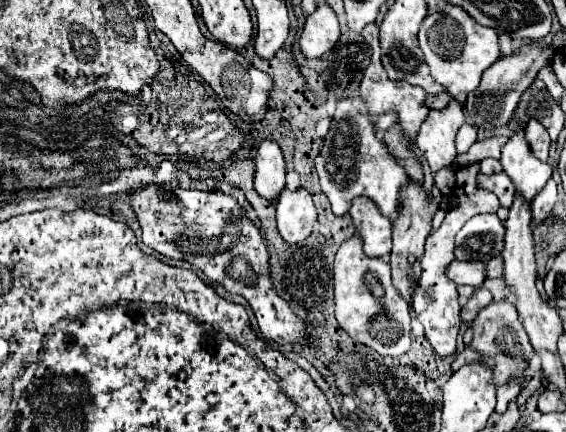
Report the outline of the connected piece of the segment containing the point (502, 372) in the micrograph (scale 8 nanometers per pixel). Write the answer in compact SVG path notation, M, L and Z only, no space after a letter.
M509 300L491 302L487 308L483 308L479 312L479 316L475 318L475 322L471 326L473 326L473 340L467 348L479 352L481 356L495 360L495 366L493 366L495 386L499 388L499 386L505 386L505 382L517 380L521 384L521 388L525 388L527 386L525 370L529 368L529 358L533 356L533 346L529 344L523 324L519 322L515 306Z

